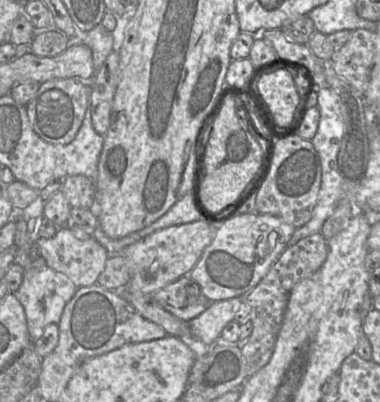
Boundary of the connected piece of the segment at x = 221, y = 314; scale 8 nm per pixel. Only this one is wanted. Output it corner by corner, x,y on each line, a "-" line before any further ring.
249,293
231,299
211,302
209,307
199,316
188,322
193,340
202,347
211,347
220,340
224,327
233,321
240,305

